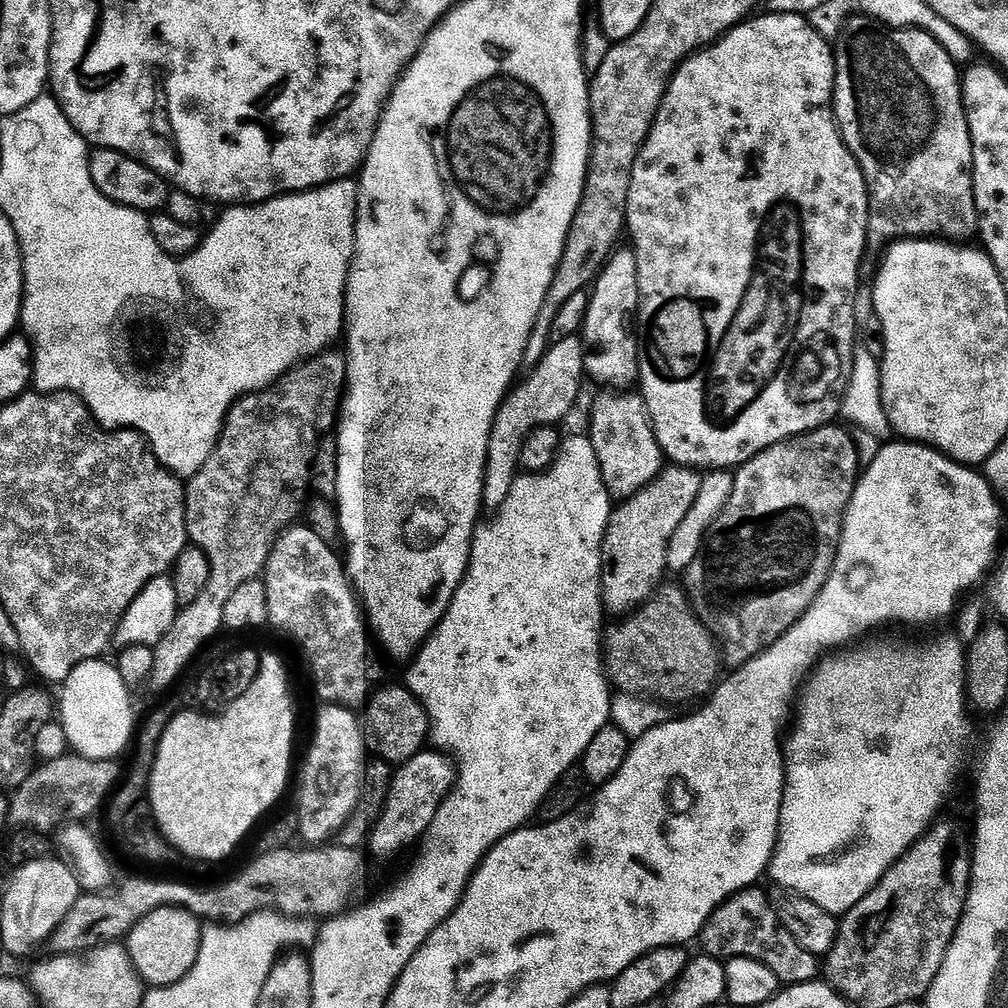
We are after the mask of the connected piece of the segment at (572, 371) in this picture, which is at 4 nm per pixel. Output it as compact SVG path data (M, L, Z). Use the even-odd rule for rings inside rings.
M571 335L557 339L546 351L543 358L529 372L528 378L523 380L509 393L504 404L499 408L495 416L494 426L491 428L490 442L502 442L504 448L522 448L525 438L534 429L542 425L557 425L560 420L566 417L572 410L582 386L582 378L585 379L584 362L586 353L581 337Z

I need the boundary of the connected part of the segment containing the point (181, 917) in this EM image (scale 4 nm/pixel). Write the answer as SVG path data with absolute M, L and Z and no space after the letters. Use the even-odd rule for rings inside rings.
M156 908L134 925L126 937L126 951L145 985L168 988L178 983L198 958L202 924L184 908Z

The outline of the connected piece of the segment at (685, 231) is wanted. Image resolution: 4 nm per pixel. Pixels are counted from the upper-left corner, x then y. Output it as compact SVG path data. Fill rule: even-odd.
M768 10L768 11L765 11L765 12L764 12L764 13L763 13L763 14L764 14L764 16L760 16L760 15L761 15L761 14L756 14L756 15L753 15L753 16L752 16L752 17L751 17L751 18L749 18L749 19L747 19L747 20L745 20L745 21L744 21L744 23L742 23L742 24L738 24L738 25L736 25L736 27L735 27L735 28L731 28L731 29L730 29L730 30L729 30L729 31L728 31L728 32L727 32L727 33L726 33L726 35L725 35L725 36L722 36L722 37L720 37L720 39L719 39L719 40L717 40L717 41L716 41L716 43L714 43L714 44L709 44L709 45L708 45L708 47L707 47L707 48L705 48L705 49L703 49L703 50L701 50L701 51L699 51L699 52L697 52L697 53L696 53L696 55L694 55L694 56L690 56L690 57L688 57L688 59L687 59L687 60L685 60L685 61L684 61L684 63L683 63L683 64L681 64L681 65L680 65L680 67L679 67L679 68L677 68L677 69L676 69L676 73L675 73L675 74L674 74L674 75L673 75L673 76L672 76L672 81L671 81L671 82L670 82L670 83L669 83L669 84L668 84L668 93L667 93L667 94L665 94L665 95L664 95L664 101L663 101L663 102L662 102L662 106L661 106L661 107L660 107L660 109L659 109L659 110L658 110L658 114L657 114L657 115L656 115L656 123L655 123L655 124L653 124L653 126L652 126L652 129L651 129L651 130L650 130L650 134L649 134L649 135L648 135L648 137L647 137L647 138L646 138L646 142L645 142L645 143L644 143L644 145L643 145L643 146L642 146L642 150L641 150L641 151L640 151L640 153L639 153L639 154L638 154L638 158L637 158L637 159L636 159L636 161L635 161L635 162L634 162L634 166L633 166L633 167L632 167L632 173L631 173L631 174L630 174L630 190L629 190L629 191L628 191L628 201L627 201L627 202L626 202L626 206L625 206L625 207L624 207L624 215L625 215L625 217L626 217L626 232L627 232L627 235L629 235L629 234L630 234L630 235L632 235L632 241L630 241L630 244L631 244L631 247L632 247L632 248L633 248L633 249L634 249L634 251L635 251L635 253L636 253L636 261L637 261L637 262L638 262L638 282L639 282L639 283L640 283L640 311L639 311L639 313L638 313L638 324L639 324L639 328L638 328L638 332L639 332L639 336L638 336L638 339L639 339L639 341L640 341L640 379L639 379L639 381L638 381L638 384L639 384L639 387L641 387L641 386L642 386L642 387L644 387L644 400L645 400L645 402L646 402L646 403L648 403L648 408L647 408L647 407L646 407L646 412L647 412L647 415L648 415L648 416L649 416L649 417L650 417L650 419L651 419L651 421L652 421L652 428L653 428L653 429L654 429L654 430L655 430L655 431L656 431L656 440L657 440L657 441L658 441L658 443L659 443L659 444L660 444L660 449L662 449L662 451L663 451L663 452L664 452L664 454L665 454L665 457L667 457L667 459L668 459L668 460L669 460L669 461L671 461L671 463L672 463L672 464L673 464L673 465L676 465L676 466L683 466L683 467L685 467L685 468L695 468L695 469L697 469L697 470L732 470L732 469L735 469L735 468L736 468L736 467L737 467L737 466L739 466L739 465L741 465L741 464L744 464L744 463L746 463L746 461L748 461L748 460L753 460L753 458L754 458L754 457L755 457L755 456L757 456L757 455L759 455L759 454L760 454L760 453L764 453L764 452L767 452L767 451L768 451L768 448L769 448L769 447L770 447L770 446L774 446L774 445L775 445L775 444L777 444L777 443L778 443L778 442L782 442L782 441L783 441L783 440L788 440L788 439L790 439L790 437L791 437L791 436L801 436L801 435L802 435L802 433L803 433L803 432L813 432L813 431L814 431L814 430L815 430L815 429L816 429L816 428L823 428L823 427L824 427L824 425L825 425L825 424L831 424L831 423L833 423L833 421L835 421L835 420L836 420L836 419L837 419L837 417L839 417L839 416L840 416L840 415L841 415L841 404L842 404L842 402L843 402L843 400L844 400L844 393L845 393L845 392L846 392L846 390L847 390L847 386L848 386L848 382L849 382L849 372L850 372L850 371L851 371L851 369L852 369L852 352L853 352L853 351L854 351L854 350L855 350L855 348L856 348L856 346L857 346L857 345L858 345L858 339L856 339L856 331L858 331L858 325L857 325L857 323L856 323L856 320L855 320L855 318L854 318L854 302L855 302L855 292L856 292L856 291L857 291L857 290L858 290L858 288L859 288L859 287L860 287L860 286L861 286L861 284L862 284L862 278L860 278L860 259L862 259L862 258L863 258L863 256L864 256L864 247L866 247L866 246L867 246L867 244L868 244L868 212L869 212L869 216L870 216L870 193L869 193L869 191L868 191L868 180L867 180L867 178L866 178L866 177L865 177L865 176L864 176L864 172L863 172L863 170L861 170L861 169L860 169L860 164L859 164L859 162L858 162L858 161L857 161L857 160L856 160L856 156L855 156L855 155L854 155L854 153L852 153L852 152L851 152L851 150L850 150L850 149L848 149L848 147L846 147L846 145L845 145L845 144L844 144L844 137L843 137L843 136L841 136L841 134L840 134L840 130L839 130L839 127L838 127L838 125L837 125L837 123L836 123L836 114L835 114L835 111L834 111L834 97L835 97L835 95L836 95L836 57L835 57L835 55L834 55L834 48L833 48L833 45L832 45L832 44L831 44L831 43L829 43L829 41L828 41L828 40L827 40L827 39L825 39L825 38L824 38L824 36L823 36L823 35L822 35L822 33L820 33L820 32L819 32L819 31L818 31L818 29L816 29L816 28L815 28L815 26L813 26L813 24L812 24L812 23L811 23L811 21L810 21L810 20L809 20L809 17L808 17L808 16L807 16L807 15L800 15L800 14L798 14L798 13L772 13L772 12L770 12L770 11L769 11L769 10Z

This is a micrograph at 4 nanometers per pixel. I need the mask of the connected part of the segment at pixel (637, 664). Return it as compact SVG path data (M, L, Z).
M665 583L652 599L641 604L617 628L607 629L602 640L602 659L606 665L606 675L613 685L616 684L621 693L639 694L665 705L684 704L687 700L707 697L715 689L721 679L721 649L704 624L697 619L692 606L688 602L683 587Z

